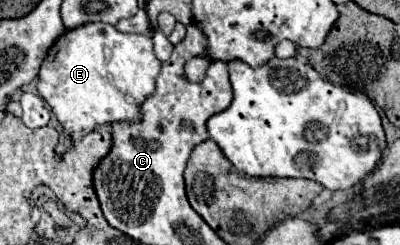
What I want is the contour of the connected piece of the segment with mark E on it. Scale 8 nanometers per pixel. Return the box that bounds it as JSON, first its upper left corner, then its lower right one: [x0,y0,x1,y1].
[38,23,160,139]

